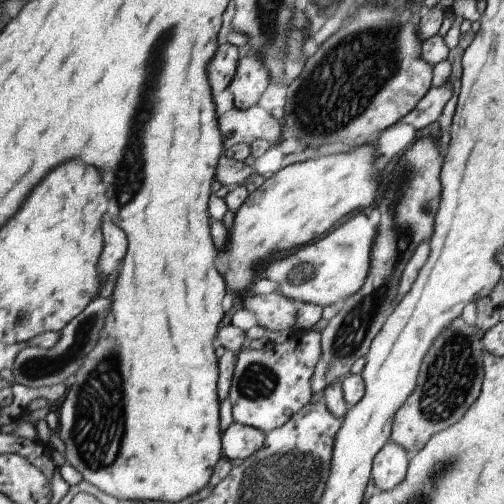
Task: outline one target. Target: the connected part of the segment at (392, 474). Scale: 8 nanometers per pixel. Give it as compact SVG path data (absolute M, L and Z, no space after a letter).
M388 441L375 454L373 467L373 484L377 490L391 490L405 476L410 455L405 448Z

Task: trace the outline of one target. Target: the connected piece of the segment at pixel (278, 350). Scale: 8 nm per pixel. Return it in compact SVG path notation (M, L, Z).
M315 328L311 331L292 331L290 338L283 344L274 344L269 341L266 347L261 350L245 346L236 356L236 372L229 394L234 421L257 428L266 434L285 426L289 420L292 420L311 402L313 394L311 380L313 379L315 364L320 358L321 334Z

